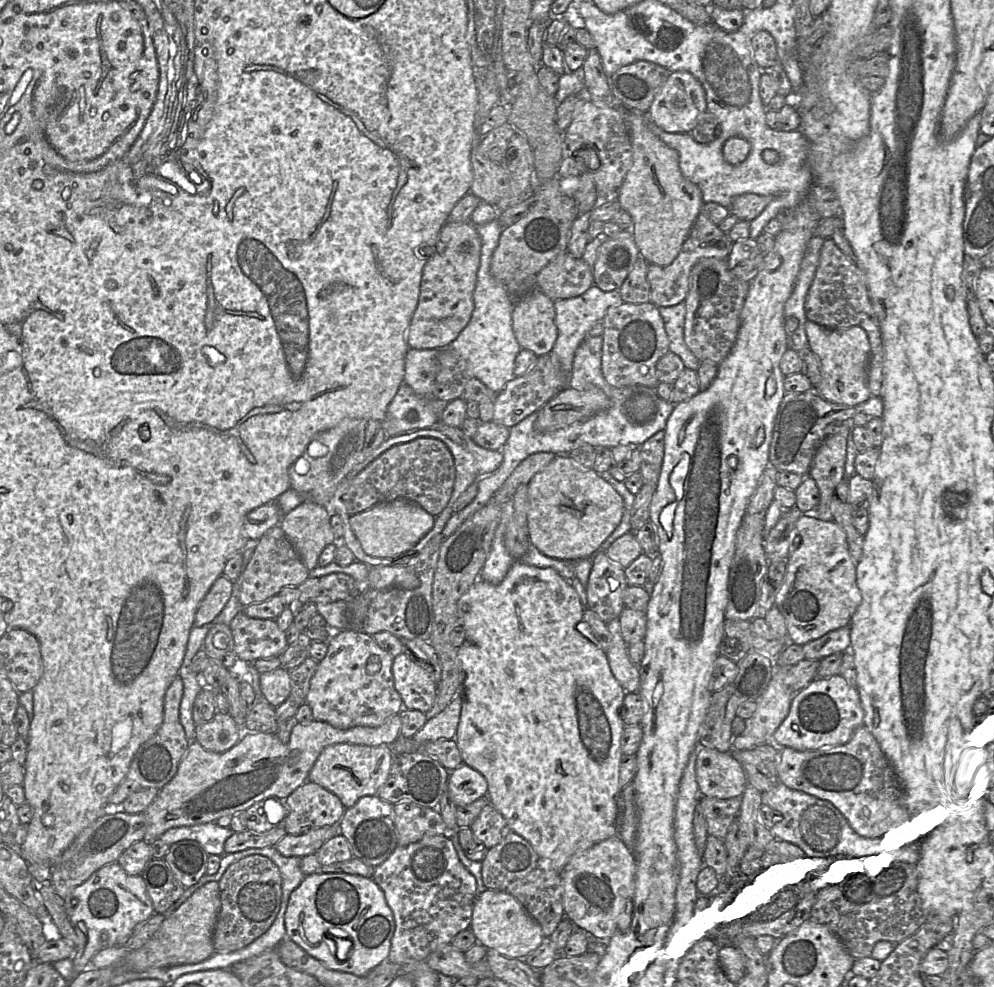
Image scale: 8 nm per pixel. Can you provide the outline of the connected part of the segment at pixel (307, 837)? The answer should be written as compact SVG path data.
M338 825L312 829L304 834L286 834L274 847L286 857L315 854L330 838L338 835Z

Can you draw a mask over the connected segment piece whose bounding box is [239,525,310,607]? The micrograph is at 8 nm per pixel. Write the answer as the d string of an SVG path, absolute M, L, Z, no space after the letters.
M277 525L259 540L251 559L242 572L240 603L243 607L247 607L278 595L286 586L298 587L310 577L309 572L281 526Z

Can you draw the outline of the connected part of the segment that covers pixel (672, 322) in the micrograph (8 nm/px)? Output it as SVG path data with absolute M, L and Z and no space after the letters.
M685 301L670 307L658 307L658 309L669 339L669 351L681 358L685 368L697 371L701 362L690 351L684 340Z

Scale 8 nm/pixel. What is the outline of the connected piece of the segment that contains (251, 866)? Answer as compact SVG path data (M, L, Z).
M252 855L231 864L218 883L221 907L213 934L214 948L220 953L235 952L262 936L275 921L282 900L282 877L271 859Z

